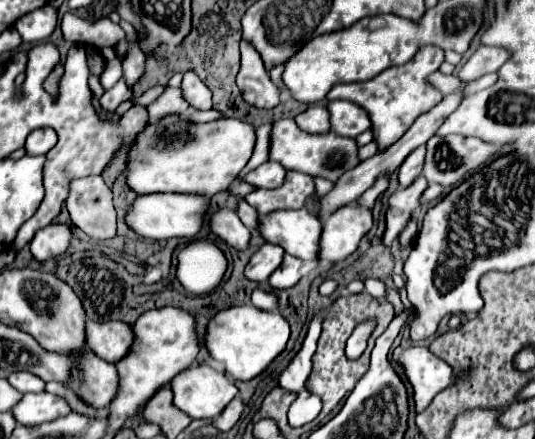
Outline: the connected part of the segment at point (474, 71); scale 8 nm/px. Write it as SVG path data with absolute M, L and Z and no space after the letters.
M481 45L471 59L461 67L461 71L457 73L463 81L473 81L479 79L485 73L493 73L499 71L501 65L505 65L509 61L511 53L503 47L489 47L489 45Z

